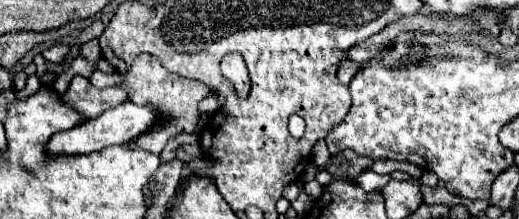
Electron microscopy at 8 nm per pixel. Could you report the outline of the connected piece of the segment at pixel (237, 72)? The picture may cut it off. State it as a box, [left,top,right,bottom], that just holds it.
[220,53,250,97]

